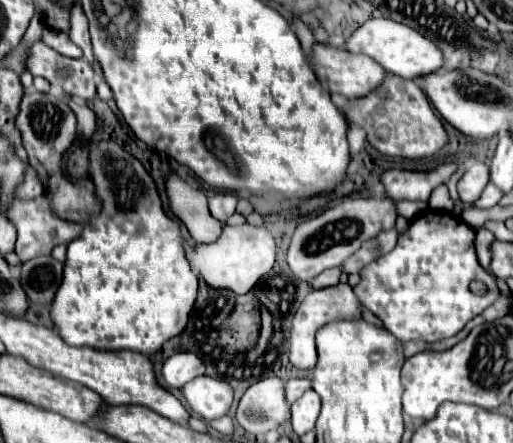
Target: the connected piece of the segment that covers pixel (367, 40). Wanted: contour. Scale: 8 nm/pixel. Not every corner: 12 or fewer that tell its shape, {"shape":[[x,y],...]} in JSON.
{"shape":[[367,20],[345,50],[387,72],[441,70],[441,50],[405,24]]}

